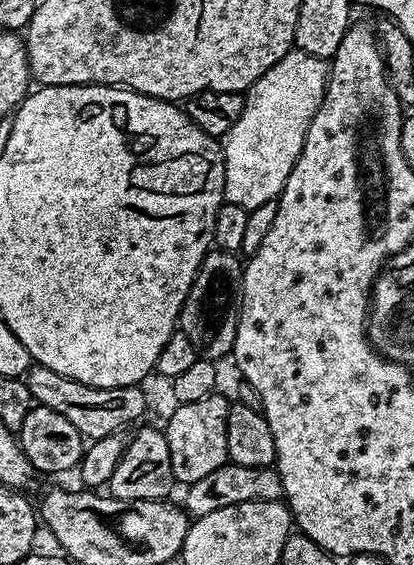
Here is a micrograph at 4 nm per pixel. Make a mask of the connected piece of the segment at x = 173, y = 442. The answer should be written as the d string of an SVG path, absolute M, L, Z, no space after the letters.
M216 392L205 396L205 400L184 402L177 408L166 428L169 444L169 460L173 460L173 476L176 483L190 484L217 472L229 461L225 444L225 428L229 402Z

